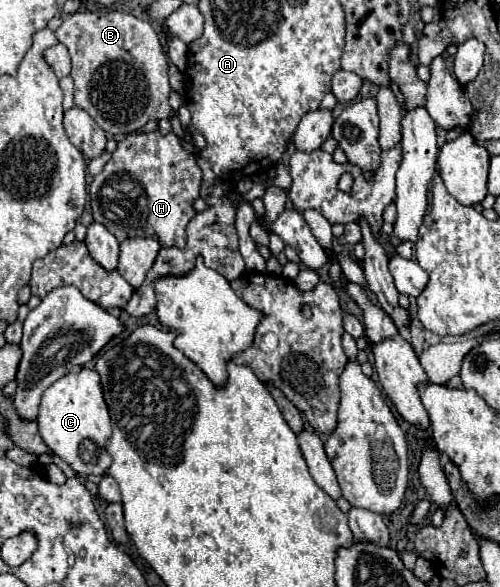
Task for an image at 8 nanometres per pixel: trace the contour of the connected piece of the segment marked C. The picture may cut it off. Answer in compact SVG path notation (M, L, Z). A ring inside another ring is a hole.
M83 367L79 373L67 373L65 377L57 379L43 393L37 425L45 445L65 463L69 463L81 477L103 475L111 465L111 455L105 449L105 443L111 437L111 419L101 393L97 371ZM81 445L83 445L83 459L81 459Z

